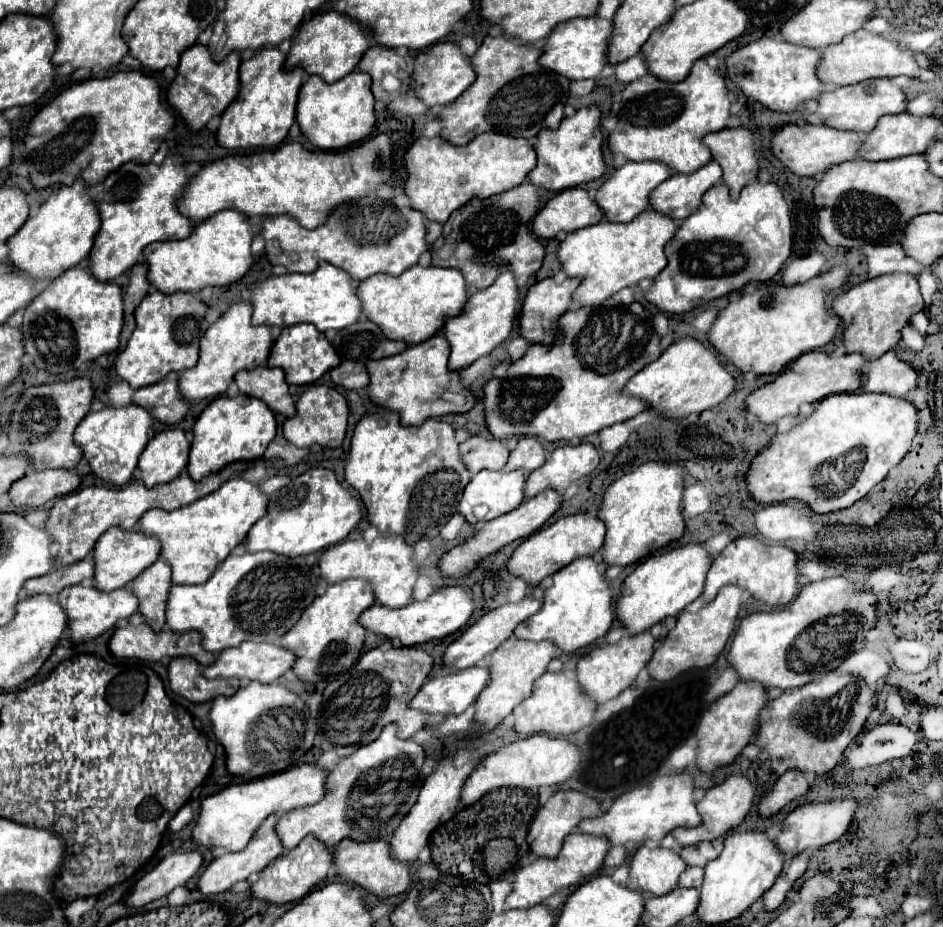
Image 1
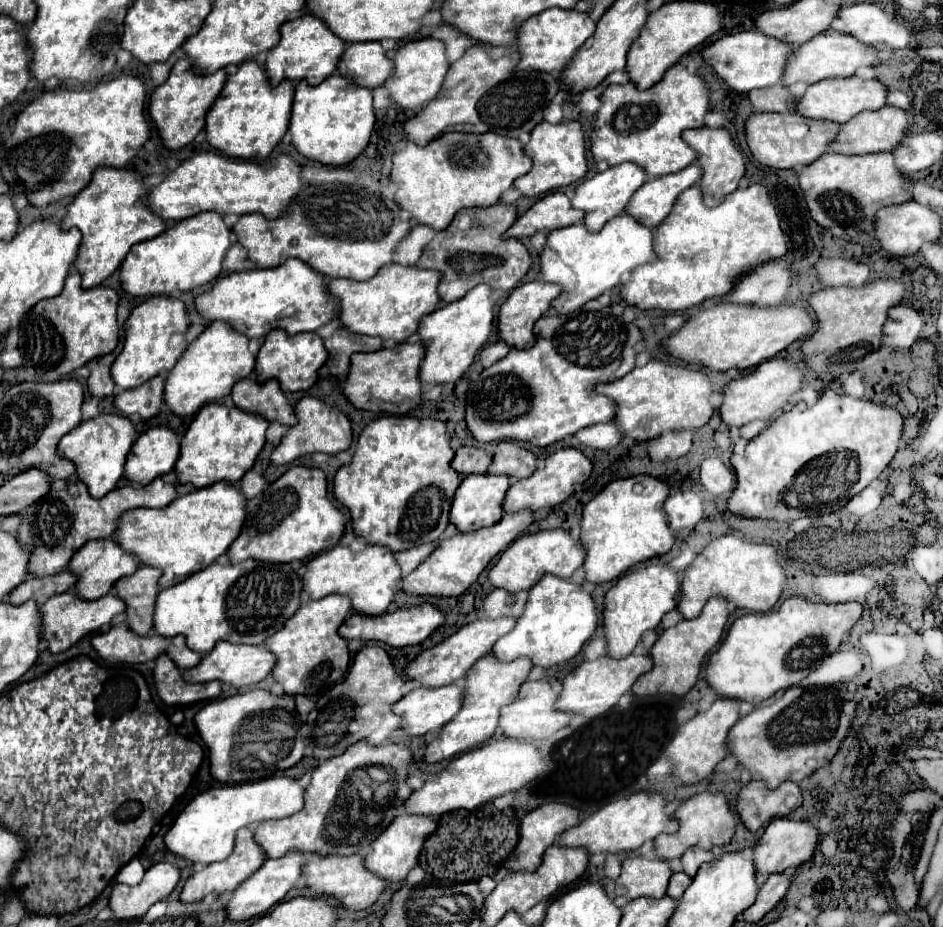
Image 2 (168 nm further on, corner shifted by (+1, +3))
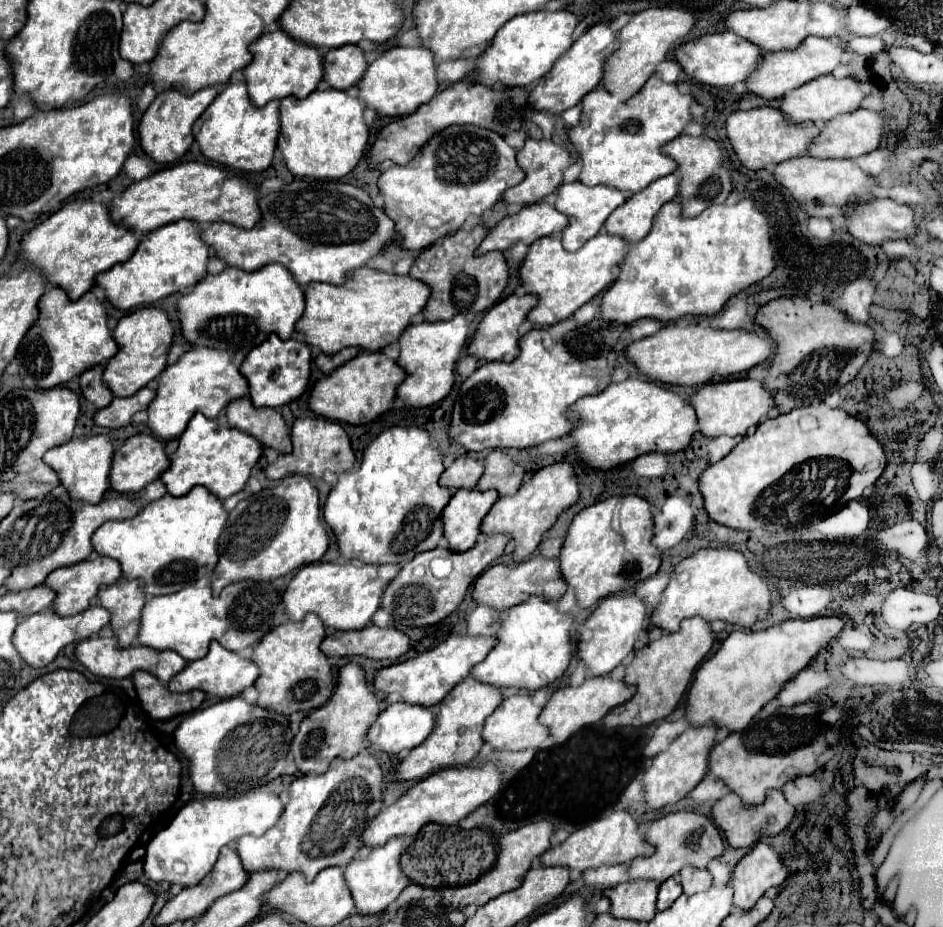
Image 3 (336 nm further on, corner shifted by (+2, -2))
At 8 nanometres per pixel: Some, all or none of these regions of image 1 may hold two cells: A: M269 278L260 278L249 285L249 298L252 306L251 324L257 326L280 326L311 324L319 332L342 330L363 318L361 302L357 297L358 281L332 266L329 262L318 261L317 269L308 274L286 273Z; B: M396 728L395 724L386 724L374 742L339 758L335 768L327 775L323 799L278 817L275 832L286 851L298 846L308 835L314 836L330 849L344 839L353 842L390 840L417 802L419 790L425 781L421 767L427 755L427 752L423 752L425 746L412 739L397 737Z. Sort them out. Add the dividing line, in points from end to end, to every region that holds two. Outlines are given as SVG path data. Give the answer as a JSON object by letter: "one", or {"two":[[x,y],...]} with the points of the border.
{"A":"one","B":"one"}

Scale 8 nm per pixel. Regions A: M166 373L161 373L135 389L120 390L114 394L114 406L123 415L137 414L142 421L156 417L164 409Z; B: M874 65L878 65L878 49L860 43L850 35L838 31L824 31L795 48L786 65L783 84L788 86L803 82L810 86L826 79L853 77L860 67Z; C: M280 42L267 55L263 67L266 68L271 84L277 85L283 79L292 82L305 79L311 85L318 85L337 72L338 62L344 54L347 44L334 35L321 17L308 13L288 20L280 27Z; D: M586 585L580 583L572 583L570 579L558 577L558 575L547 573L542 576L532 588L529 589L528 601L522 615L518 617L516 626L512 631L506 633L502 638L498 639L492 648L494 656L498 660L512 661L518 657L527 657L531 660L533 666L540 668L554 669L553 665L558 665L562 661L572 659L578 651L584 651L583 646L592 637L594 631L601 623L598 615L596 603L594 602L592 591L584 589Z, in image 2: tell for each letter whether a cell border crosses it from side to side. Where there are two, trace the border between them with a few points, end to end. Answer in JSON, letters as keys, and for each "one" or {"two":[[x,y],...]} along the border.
{"A":"one","B":"one","C":"one","D":"one"}

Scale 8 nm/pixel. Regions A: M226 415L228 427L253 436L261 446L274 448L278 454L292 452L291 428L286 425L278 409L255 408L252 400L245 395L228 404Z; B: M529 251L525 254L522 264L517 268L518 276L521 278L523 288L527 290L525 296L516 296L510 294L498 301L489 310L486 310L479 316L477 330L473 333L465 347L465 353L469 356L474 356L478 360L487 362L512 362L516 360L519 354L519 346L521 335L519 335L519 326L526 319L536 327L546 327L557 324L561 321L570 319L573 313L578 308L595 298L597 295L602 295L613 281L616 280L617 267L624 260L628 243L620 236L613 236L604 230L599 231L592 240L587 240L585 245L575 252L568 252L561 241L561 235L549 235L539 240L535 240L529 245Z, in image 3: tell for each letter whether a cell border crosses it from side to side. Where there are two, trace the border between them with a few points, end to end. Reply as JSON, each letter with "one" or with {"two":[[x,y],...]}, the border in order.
{"A":"one","B":{"two":[[528,293],[533,293],[538,299],[526,315],[527,318]]}}

